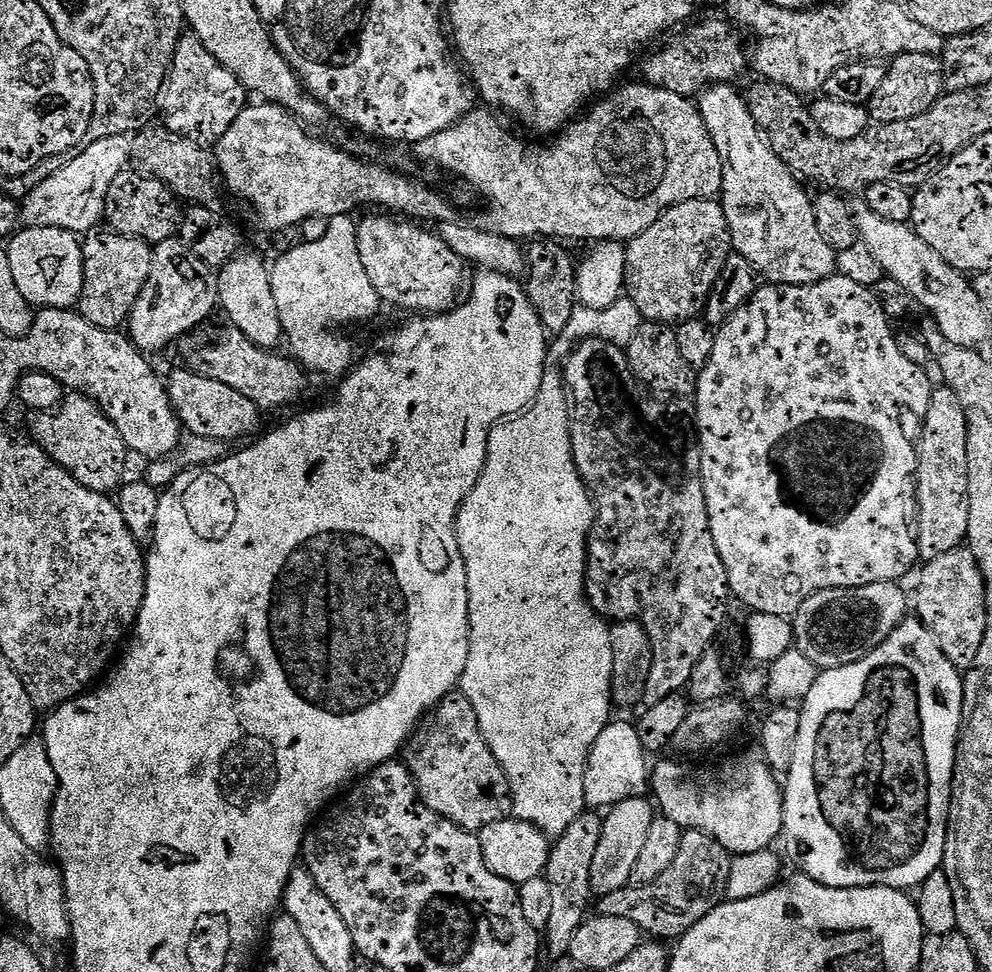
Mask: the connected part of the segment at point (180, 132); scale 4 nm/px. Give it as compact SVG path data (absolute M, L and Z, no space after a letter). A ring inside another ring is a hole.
M185 38L173 50L156 92L156 108L164 119L163 131L182 140L215 141L232 124L237 88L236 81L220 64L209 59L199 44Z

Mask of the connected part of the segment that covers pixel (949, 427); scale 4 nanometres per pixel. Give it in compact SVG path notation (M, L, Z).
M947 386L933 387L930 406L926 410L924 427L916 453L916 541L921 557L942 556L951 553L968 539L968 423L958 394Z

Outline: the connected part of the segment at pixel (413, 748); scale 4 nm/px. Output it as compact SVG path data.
M453 690L433 705L416 725L407 741L407 750L408 771L430 810L469 830L505 819L510 808L508 779L490 746L486 746L474 706L470 706L463 692Z

